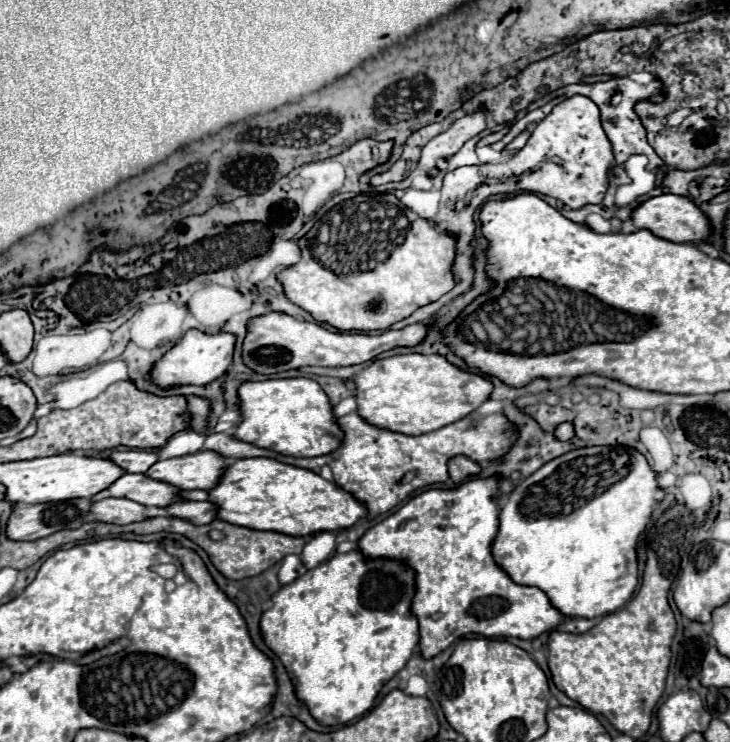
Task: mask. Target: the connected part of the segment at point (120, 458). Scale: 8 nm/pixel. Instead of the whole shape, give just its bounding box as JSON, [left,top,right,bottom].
[106,450,158,474]

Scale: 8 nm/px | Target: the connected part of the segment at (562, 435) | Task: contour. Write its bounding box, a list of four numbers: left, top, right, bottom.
[554,422,574,442]

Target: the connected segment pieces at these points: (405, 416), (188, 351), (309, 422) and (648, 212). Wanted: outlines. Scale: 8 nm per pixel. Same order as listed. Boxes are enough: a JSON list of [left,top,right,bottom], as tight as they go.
[[352,352,492,434],[150,330,236,388],[232,378,342,456],[630,194,710,242]]

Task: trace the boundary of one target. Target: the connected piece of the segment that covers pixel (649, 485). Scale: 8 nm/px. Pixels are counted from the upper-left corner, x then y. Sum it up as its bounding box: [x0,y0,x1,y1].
[492,446,658,618]

